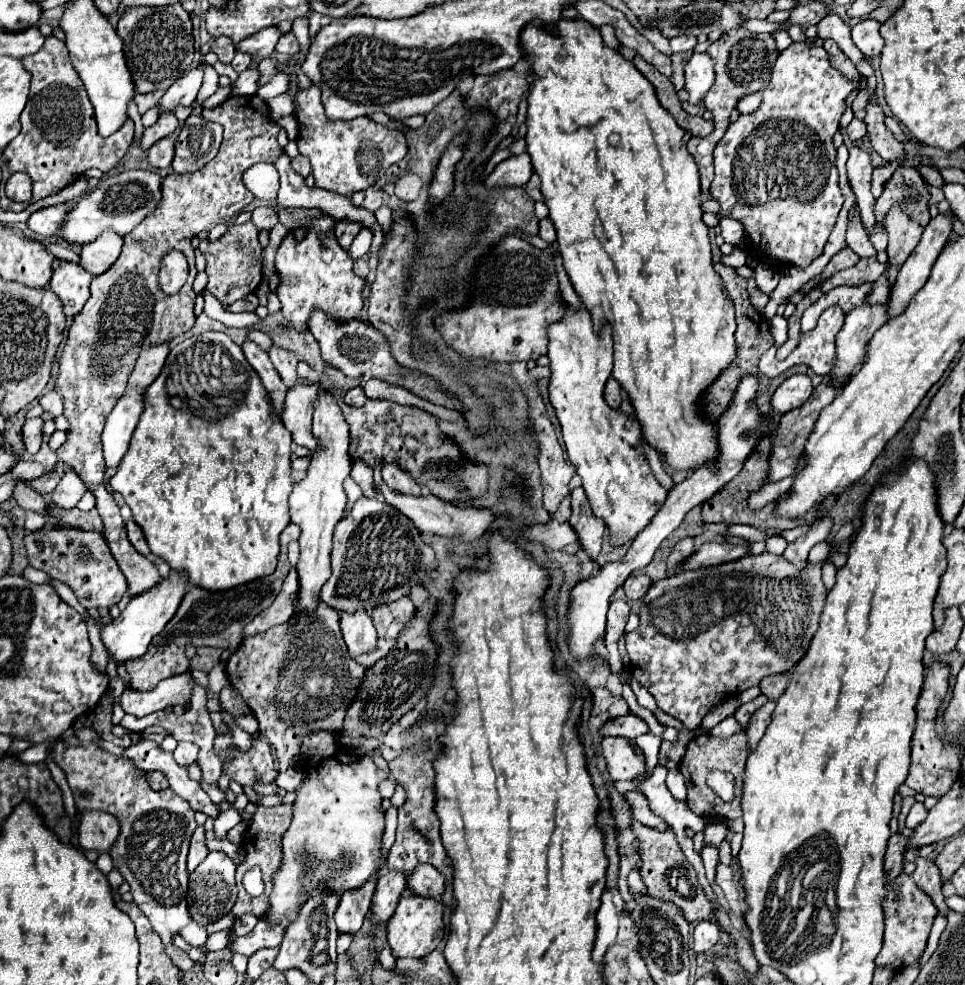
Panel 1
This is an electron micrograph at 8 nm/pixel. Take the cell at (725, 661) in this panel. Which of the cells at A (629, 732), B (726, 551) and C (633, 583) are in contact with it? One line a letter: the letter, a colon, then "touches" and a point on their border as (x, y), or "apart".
A: apart
B: touches (713, 565)
C: touches (646, 591)

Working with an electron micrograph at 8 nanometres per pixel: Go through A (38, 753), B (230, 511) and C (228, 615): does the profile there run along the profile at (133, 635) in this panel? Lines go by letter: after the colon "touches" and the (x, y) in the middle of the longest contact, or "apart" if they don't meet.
A: apart
B: touches (185, 572)
C: touches (162, 628)

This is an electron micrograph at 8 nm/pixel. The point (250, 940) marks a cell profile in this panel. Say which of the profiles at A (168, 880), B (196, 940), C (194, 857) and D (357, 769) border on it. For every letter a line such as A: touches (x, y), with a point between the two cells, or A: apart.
A: apart
B: apart
C: apart
D: touches (273, 924)

